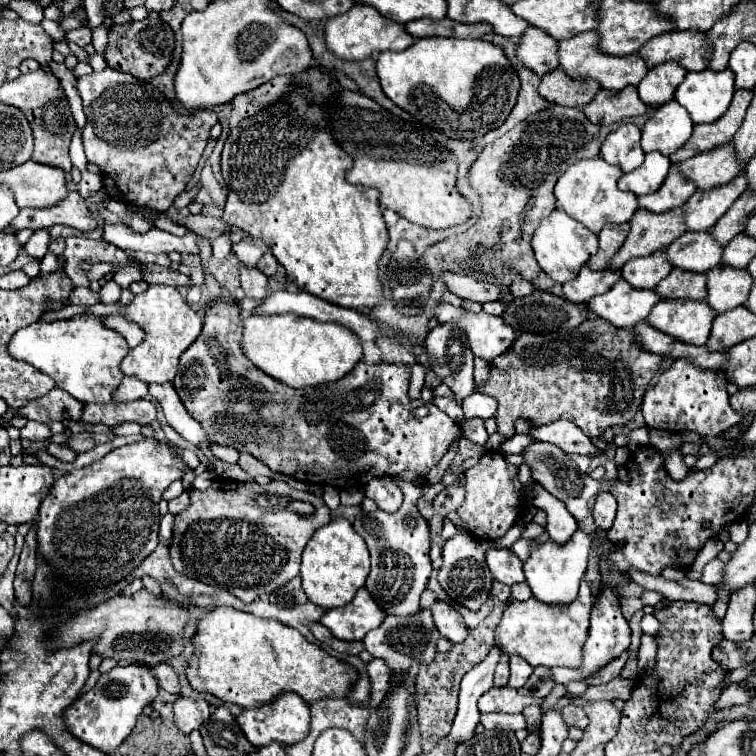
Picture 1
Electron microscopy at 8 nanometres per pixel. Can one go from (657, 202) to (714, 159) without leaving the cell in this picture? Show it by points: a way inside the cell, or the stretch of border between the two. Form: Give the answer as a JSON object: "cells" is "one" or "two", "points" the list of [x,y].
{"cells":"two","points":[[679,163],[679,170],[681,171],[681,174],[685,178],[689,178],[689,180],[692,180],[696,184],[696,189]]}

